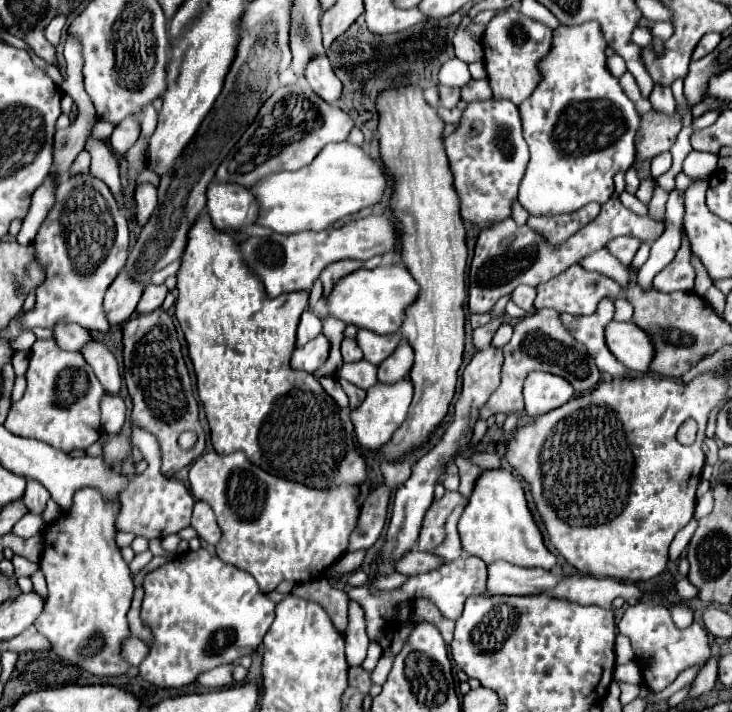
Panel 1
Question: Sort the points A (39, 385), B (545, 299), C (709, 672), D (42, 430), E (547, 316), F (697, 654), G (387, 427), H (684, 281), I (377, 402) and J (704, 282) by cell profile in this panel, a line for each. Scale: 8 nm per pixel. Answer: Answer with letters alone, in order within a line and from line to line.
A D
B
C
E
F
G I
H
J

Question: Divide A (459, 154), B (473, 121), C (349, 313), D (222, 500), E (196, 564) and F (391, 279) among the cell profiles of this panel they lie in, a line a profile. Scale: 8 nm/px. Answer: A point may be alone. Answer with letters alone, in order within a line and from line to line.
A B
C F
D
E

